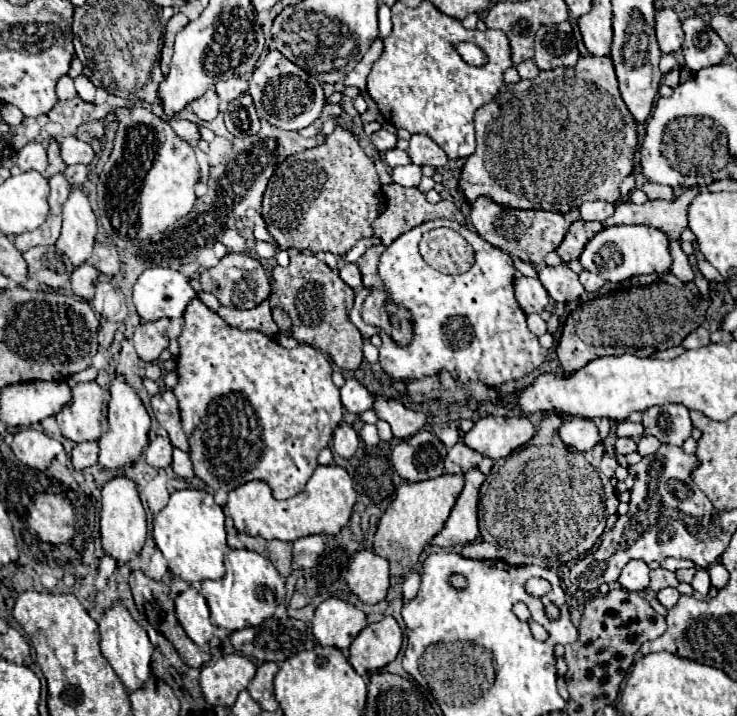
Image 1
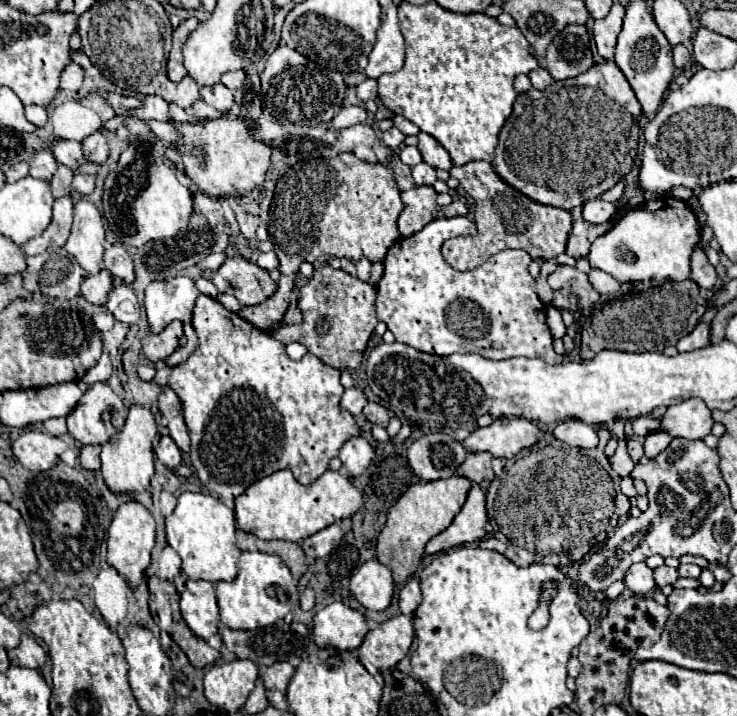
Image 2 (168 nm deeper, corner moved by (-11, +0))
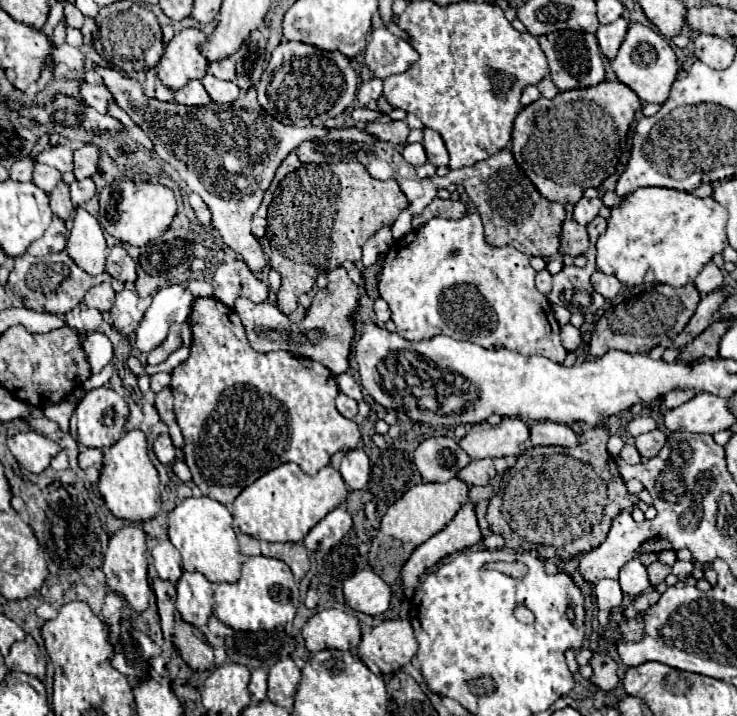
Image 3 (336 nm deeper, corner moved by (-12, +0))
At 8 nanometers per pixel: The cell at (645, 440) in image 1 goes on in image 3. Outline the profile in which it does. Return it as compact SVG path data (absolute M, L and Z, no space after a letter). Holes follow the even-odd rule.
M652 430L648 434L640 434L634 438L634 446L646 458L654 458L662 450L664 444L666 444L666 434L660 430Z

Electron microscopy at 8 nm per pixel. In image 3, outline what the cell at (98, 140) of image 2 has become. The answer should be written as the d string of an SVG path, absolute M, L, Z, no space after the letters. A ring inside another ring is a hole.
M82 146L78 150L74 150L74 176L76 180L84 180L90 178L96 172L96 164L98 164L100 152L96 146Z

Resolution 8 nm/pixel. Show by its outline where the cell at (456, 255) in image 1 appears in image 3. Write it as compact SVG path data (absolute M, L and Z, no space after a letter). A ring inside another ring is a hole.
M510 148L496 152L494 156L474 164L472 168L452 170L448 174L448 180L454 180L454 184L464 184L466 194L478 206L480 216L484 220L484 232L488 244L496 244L496 246L512 244L516 250L524 252L526 256L542 256L542 258L554 256L558 252L560 224L566 216L564 206L546 200L536 190L530 178L516 164Z

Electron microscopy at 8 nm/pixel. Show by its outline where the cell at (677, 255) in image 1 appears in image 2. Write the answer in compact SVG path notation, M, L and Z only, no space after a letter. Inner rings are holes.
M695 246L693 250L693 256L691 256L691 280L703 288L703 290L709 290L713 288L715 280L717 280L717 272L715 268L709 264L705 252L701 250L701 246Z

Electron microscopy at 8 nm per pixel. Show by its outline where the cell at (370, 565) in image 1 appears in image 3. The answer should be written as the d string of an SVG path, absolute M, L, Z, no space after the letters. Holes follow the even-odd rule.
M366 568L344 582L344 598L352 610L378 616L390 606L390 586Z

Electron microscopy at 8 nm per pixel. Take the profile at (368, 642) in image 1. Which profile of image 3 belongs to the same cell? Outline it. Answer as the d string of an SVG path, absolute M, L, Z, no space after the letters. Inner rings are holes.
M384 620L362 634L358 656L376 675L394 674L408 664L418 650L414 630L408 620Z

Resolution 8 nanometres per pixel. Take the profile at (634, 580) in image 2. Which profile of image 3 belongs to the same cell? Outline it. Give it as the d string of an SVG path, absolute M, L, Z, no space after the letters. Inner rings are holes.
M638 558L636 560L630 560L628 564L624 564L624 568L620 570L618 582L622 586L622 592L628 594L628 596L638 596L646 588L650 588L646 568L644 568L644 564Z

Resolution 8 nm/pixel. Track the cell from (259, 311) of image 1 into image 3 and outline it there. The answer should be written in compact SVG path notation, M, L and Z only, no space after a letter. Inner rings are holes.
M360 162L338 164L304 164L290 172L276 188L276 196L268 206L266 238L270 240L270 266L282 278L282 288L276 296L278 308L284 314L296 310L298 298L314 288L316 274L328 274L344 262L358 262L364 242L382 226L392 224L398 214L408 206L408 198L402 194L396 180L374 180Z

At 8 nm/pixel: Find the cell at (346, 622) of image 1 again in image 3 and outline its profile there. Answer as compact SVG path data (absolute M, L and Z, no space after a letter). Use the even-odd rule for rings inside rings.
M322 610L304 624L302 638L312 654L328 648L354 650L360 642L360 624L352 614L342 610Z

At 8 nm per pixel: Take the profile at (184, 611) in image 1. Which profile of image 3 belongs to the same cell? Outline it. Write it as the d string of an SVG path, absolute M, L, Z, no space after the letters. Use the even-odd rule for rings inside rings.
M184 570L176 584L176 590L176 608L182 618L196 628L204 628L214 608L214 584L208 582L200 572Z

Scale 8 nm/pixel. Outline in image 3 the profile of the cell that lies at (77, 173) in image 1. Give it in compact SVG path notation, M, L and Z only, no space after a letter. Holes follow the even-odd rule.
M92 178L76 180L76 182L70 184L70 196L72 196L72 202L74 202L76 206L88 202L94 194L96 194L96 186L94 186Z

